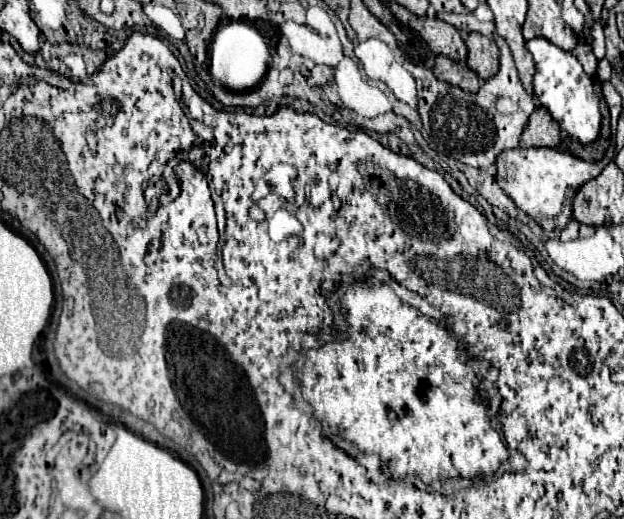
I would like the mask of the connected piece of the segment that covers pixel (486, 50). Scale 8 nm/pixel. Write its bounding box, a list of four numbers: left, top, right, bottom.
[465,32,499,80]

